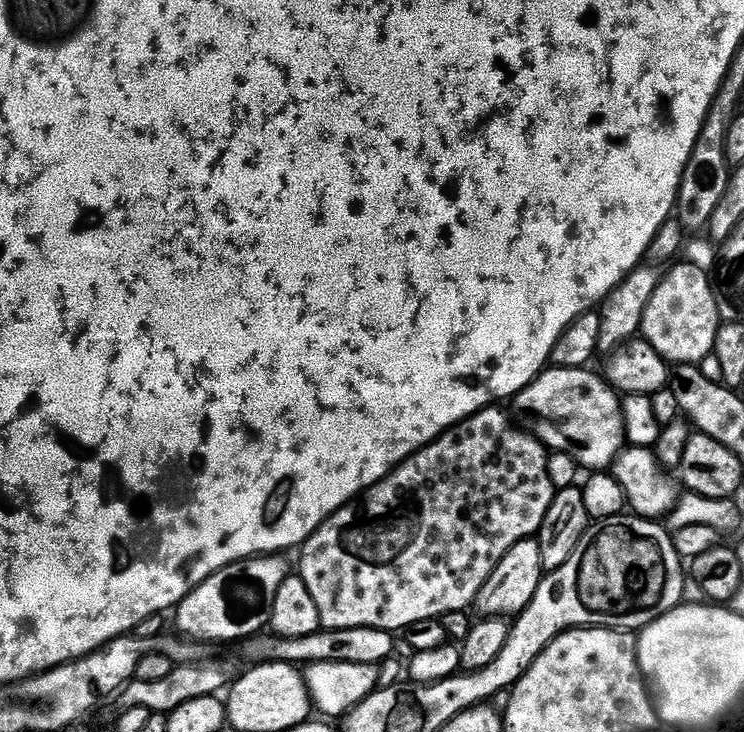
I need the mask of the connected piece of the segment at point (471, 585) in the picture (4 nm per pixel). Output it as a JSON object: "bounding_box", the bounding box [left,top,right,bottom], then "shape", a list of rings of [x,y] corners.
{"bounding_box":[298,406,557,634],"shape":[[[489,406],[469,416],[461,424],[456,424],[443,432],[438,439],[427,444],[425,448],[397,464],[383,480],[379,480],[373,488],[367,489],[355,500],[339,508],[335,515],[329,516],[314,535],[309,536],[299,549],[300,568],[298,575],[306,582],[306,590],[314,597],[318,606],[321,629],[329,632],[346,630],[347,628],[377,628],[393,634],[406,630],[414,622],[423,620],[440,620],[451,612],[464,612],[477,603],[480,591],[485,582],[504,555],[518,542],[535,537],[546,518],[546,510],[550,510],[550,502],[557,494],[552,487],[548,473],[549,453],[535,435],[521,430],[510,419],[509,413],[500,406]]]}

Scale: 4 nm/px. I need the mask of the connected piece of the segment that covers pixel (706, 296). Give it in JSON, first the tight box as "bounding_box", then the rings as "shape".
{"bounding_box":[642,263,722,366],"shape":[[[673,263],[663,273],[654,290],[644,310],[642,336],[669,365],[699,366],[706,357],[715,353],[722,321],[716,305],[716,289],[709,273],[697,264],[680,263]]]}

